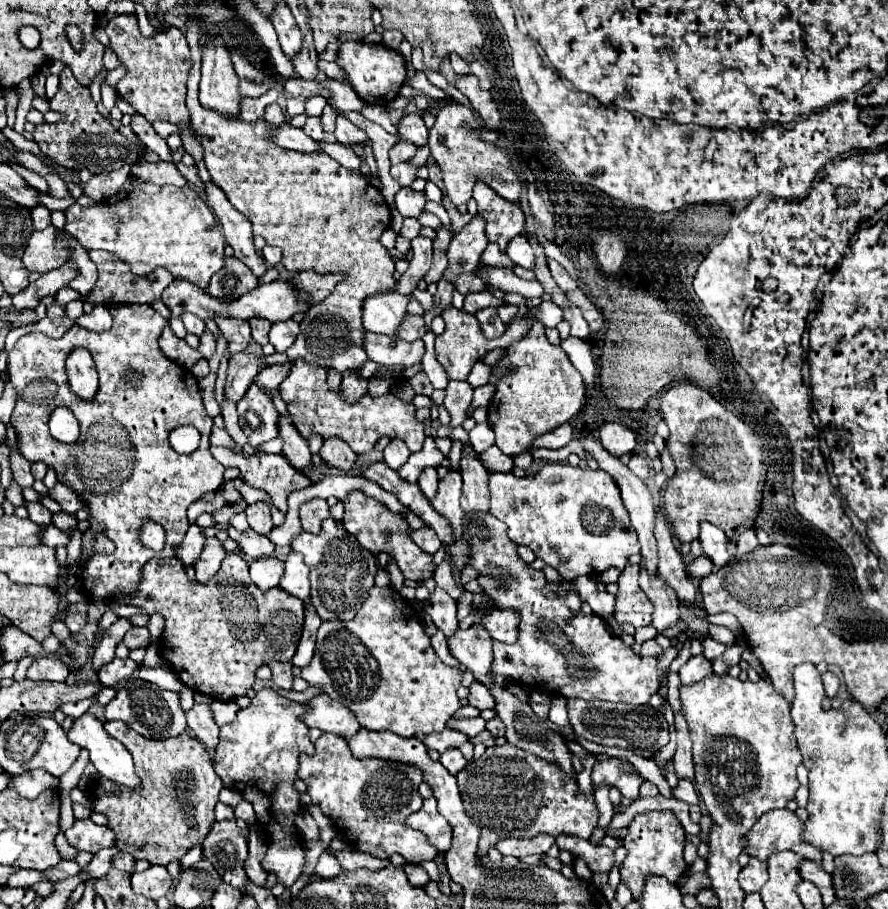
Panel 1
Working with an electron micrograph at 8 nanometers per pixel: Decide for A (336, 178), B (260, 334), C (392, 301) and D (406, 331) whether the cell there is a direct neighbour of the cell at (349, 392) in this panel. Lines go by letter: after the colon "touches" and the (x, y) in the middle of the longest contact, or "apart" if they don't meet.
A: touches (349, 368)
B: apart
C: apart
D: apart

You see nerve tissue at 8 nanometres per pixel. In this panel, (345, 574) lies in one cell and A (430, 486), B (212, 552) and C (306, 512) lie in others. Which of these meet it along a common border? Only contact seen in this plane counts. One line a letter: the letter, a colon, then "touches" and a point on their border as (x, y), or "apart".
A: apart
B: apart
C: touches (320, 528)

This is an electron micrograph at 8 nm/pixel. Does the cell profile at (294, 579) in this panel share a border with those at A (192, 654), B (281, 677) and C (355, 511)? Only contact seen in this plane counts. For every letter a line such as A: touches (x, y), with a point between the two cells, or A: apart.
A: touches (292, 594)
B: apart
C: apart

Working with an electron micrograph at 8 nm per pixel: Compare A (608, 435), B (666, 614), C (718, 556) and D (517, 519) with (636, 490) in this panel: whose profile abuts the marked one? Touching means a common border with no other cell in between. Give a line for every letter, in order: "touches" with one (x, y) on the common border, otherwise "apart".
A: touches (604, 447)
B: touches (647, 569)
C: apart
D: touches (624, 506)

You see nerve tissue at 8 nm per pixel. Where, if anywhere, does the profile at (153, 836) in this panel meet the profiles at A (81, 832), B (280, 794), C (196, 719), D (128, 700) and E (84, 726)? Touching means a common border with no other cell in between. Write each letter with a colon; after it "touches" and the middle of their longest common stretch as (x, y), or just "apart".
A: touches (114, 834)
B: touches (216, 771)
C: touches (199, 741)
D: touches (143, 735)
E: touches (131, 758)

